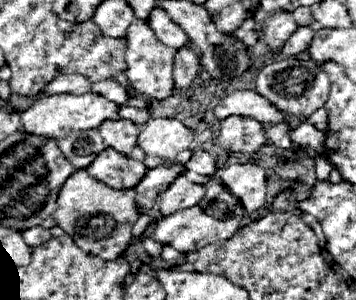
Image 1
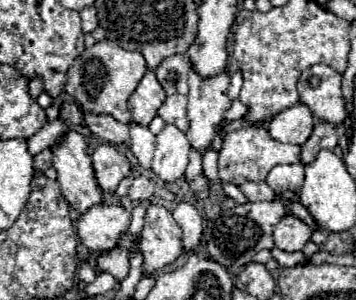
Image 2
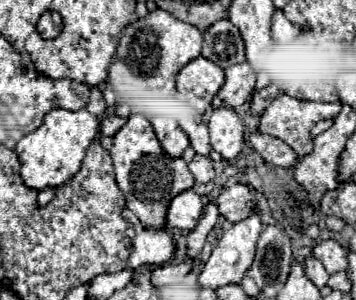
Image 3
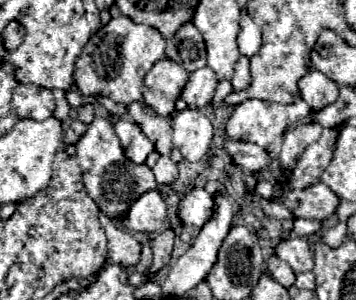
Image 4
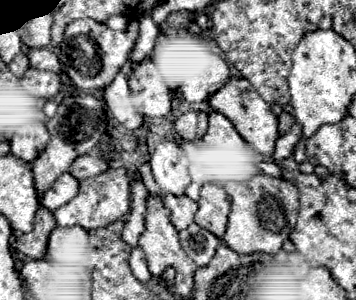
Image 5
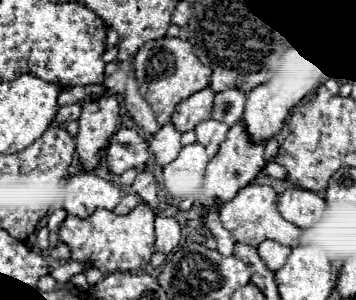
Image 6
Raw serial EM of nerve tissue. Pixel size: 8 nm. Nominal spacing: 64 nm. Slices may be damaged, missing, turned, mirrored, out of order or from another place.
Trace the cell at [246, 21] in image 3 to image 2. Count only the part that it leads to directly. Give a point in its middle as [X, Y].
[208, 99]

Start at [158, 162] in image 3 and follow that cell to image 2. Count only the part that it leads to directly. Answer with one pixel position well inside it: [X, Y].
[72, 162]

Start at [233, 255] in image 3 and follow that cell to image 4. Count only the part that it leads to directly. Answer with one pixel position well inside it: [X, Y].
[194, 265]

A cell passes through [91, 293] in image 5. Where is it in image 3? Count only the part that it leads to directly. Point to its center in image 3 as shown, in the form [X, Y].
[334, 9]

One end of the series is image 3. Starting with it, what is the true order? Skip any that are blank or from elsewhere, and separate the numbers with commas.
3, 4, 1, 5, 2, 6

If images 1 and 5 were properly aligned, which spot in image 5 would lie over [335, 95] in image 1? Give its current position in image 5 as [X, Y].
[86, 12]

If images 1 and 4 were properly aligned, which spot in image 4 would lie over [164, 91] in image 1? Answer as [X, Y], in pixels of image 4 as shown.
[237, 135]

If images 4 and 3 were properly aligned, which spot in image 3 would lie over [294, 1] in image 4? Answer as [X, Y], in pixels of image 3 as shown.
[332, 0]

